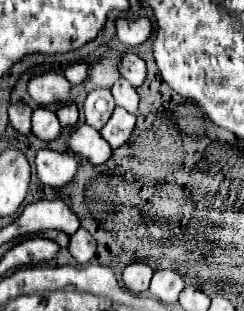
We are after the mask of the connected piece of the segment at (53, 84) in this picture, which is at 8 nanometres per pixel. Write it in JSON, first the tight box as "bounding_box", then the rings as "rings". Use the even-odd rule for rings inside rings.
{"bounding_box":[27,71,71,107],"rings":[[[55,71],[33,75],[27,83],[27,91],[31,99],[43,107],[49,103],[63,103],[63,101],[67,103],[69,89],[71,83],[63,77],[63,73],[55,73]]]}

